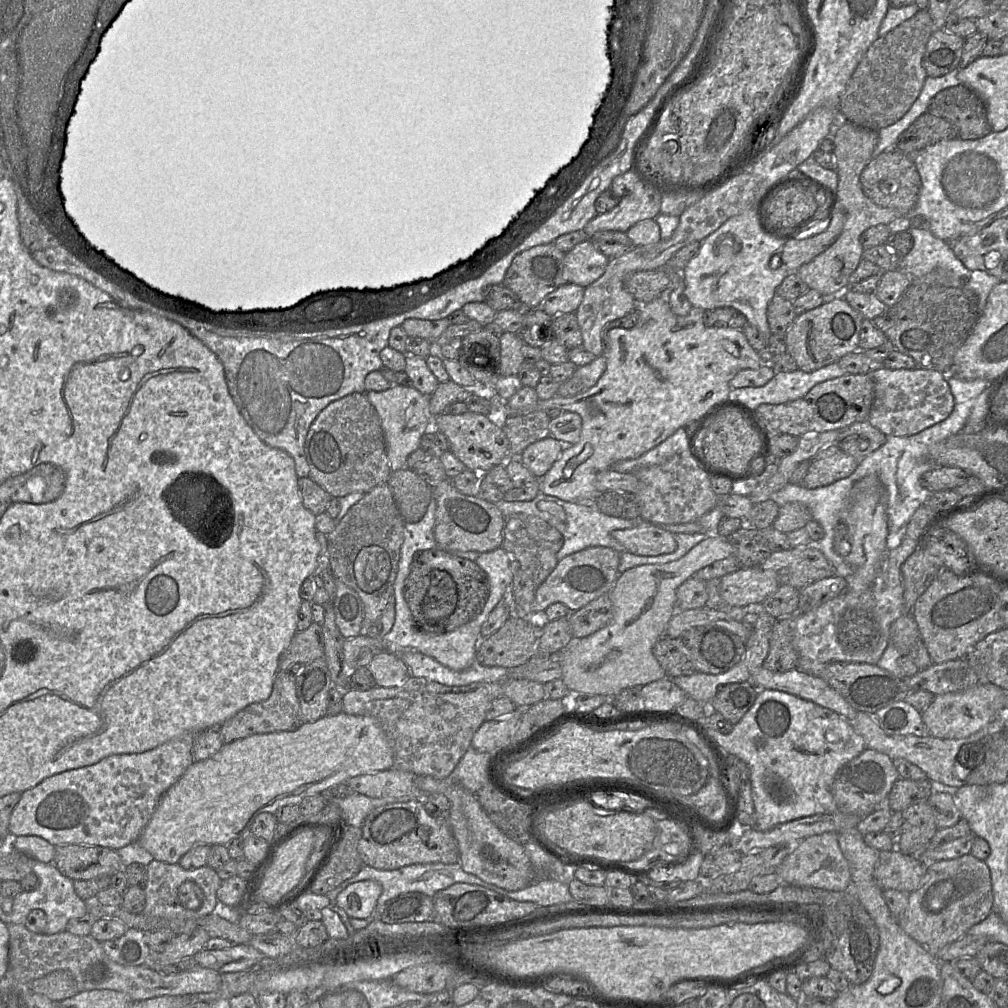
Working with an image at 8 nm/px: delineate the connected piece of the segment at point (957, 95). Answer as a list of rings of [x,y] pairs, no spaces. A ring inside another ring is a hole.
[[[965,83],[937,93],[927,111],[954,122],[958,128],[958,139],[977,140],[991,131],[986,104],[979,94]]]

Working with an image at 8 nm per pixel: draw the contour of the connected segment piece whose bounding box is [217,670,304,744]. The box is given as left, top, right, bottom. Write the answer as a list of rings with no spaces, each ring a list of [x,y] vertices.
[[[279,670],[274,678],[272,693],[268,699],[252,703],[224,722],[219,729],[224,743],[243,739],[255,734],[266,734],[280,731],[294,731],[304,723],[295,677]]]

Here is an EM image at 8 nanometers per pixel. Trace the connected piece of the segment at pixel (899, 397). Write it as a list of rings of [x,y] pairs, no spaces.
[[[884,366],[870,374],[874,382],[874,400],[867,421],[886,436],[913,436],[945,420],[953,411],[954,397],[947,375],[931,369],[888,369]]]

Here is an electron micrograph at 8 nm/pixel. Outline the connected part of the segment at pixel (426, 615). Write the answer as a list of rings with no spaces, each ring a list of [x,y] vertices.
[[[433,548],[417,553],[404,584],[404,598],[418,630],[442,634],[474,620],[489,597],[489,581],[485,571],[473,560]]]

